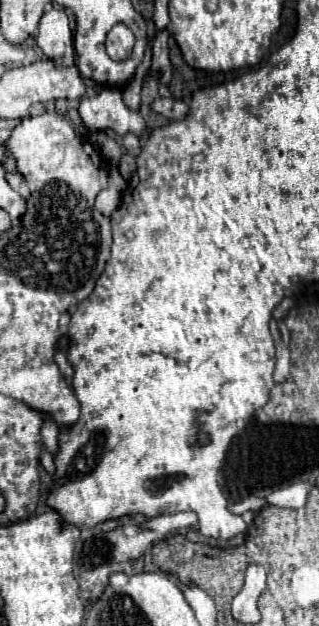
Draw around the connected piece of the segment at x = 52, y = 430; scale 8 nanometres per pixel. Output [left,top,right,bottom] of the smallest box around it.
[42,419,58,455]

